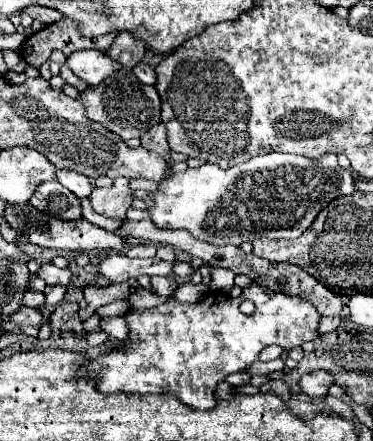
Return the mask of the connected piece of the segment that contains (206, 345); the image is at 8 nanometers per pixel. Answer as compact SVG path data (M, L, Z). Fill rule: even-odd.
M251 284L249 288L243 288L239 298L221 292L209 292L195 304L181 304L171 298L153 308L129 308L123 318L129 326L129 338L123 348L111 348L97 358L89 358L79 368L77 376L91 374L91 378L97 380L97 390L105 394L163 394L177 398L193 410L211 410L217 402L213 396L215 388L225 376L247 370L269 344L291 350L317 338L321 316L311 302L299 296L287 296ZM243 300L255 304L253 316L241 314L239 304Z

